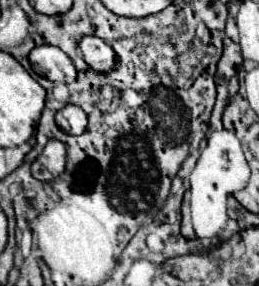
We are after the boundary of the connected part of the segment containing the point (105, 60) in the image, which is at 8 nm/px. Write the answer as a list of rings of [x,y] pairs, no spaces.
[[[82,36],[82,40],[78,42],[78,48],[82,50],[86,64],[96,72],[108,72],[116,64],[114,50],[96,36]]]

